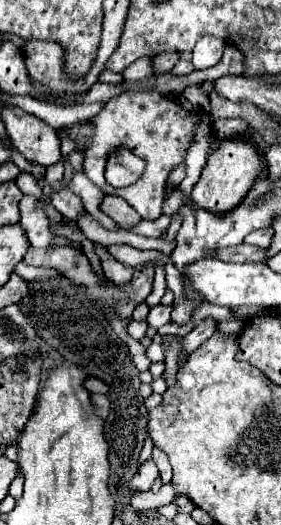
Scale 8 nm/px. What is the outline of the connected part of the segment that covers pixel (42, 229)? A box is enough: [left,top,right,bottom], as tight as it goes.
[19,195,54,247]

